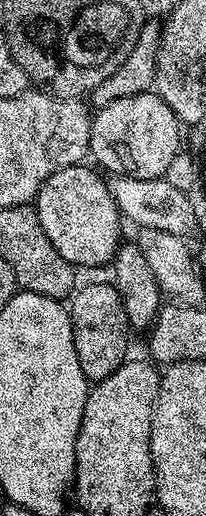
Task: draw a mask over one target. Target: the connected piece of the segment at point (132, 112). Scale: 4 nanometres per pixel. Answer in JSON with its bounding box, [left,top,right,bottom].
[92,94,182,184]

